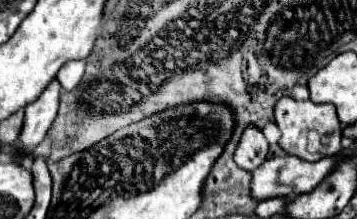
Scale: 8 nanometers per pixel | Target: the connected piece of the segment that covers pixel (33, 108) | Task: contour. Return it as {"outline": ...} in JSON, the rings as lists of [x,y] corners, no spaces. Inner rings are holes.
{"outline":[[[54,79],[44,89],[44,95],[40,95],[40,99],[36,99],[36,103],[28,103],[24,127],[18,137],[18,141],[22,143],[18,147],[18,151],[22,151],[24,157],[34,155],[36,145],[46,137],[46,131],[54,123],[56,111],[58,111],[58,97],[60,97],[60,83],[58,83],[58,79]]]}

